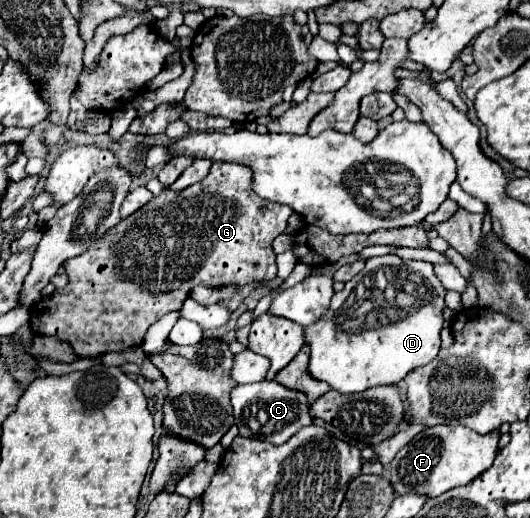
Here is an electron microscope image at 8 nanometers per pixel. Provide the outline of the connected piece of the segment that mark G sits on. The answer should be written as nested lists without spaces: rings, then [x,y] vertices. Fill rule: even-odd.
[[[212,162],[212,168],[202,182],[196,182],[196,184],[188,186],[186,190],[180,190],[180,192],[172,192],[170,188],[166,188],[166,190],[162,190],[160,196],[154,196],[144,208],[140,208],[132,216],[120,220],[120,224],[110,228],[100,240],[94,240],[94,244],[84,254],[64,262],[64,268],[66,268],[66,274],[68,274],[68,286],[56,288],[52,296],[42,298],[34,306],[30,306],[30,328],[32,328],[32,332],[34,334],[46,334],[46,336],[60,336],[60,340],[68,340],[68,344],[72,344],[72,348],[76,350],[76,354],[80,358],[98,358],[98,356],[108,354],[108,352],[120,352],[120,350],[126,350],[126,348],[140,346],[146,330],[156,320],[160,320],[164,314],[180,310],[194,286],[222,288],[222,286],[230,286],[230,284],[244,286],[244,284],[250,284],[250,282],[274,280],[276,278],[276,254],[272,252],[272,240],[286,230],[292,210],[284,204],[272,204],[268,200],[260,200],[250,188],[250,182],[252,182],[250,176],[252,176],[252,172],[248,172],[248,168],[244,168],[240,164]]]

